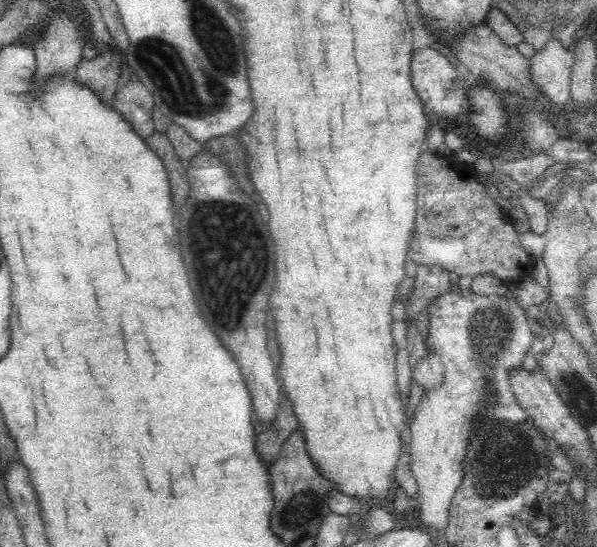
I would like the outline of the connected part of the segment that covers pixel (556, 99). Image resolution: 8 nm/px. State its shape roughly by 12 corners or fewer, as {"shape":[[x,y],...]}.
{"shape":[[549,39],[530,57],[533,85],[554,107],[570,103],[574,49]]}

